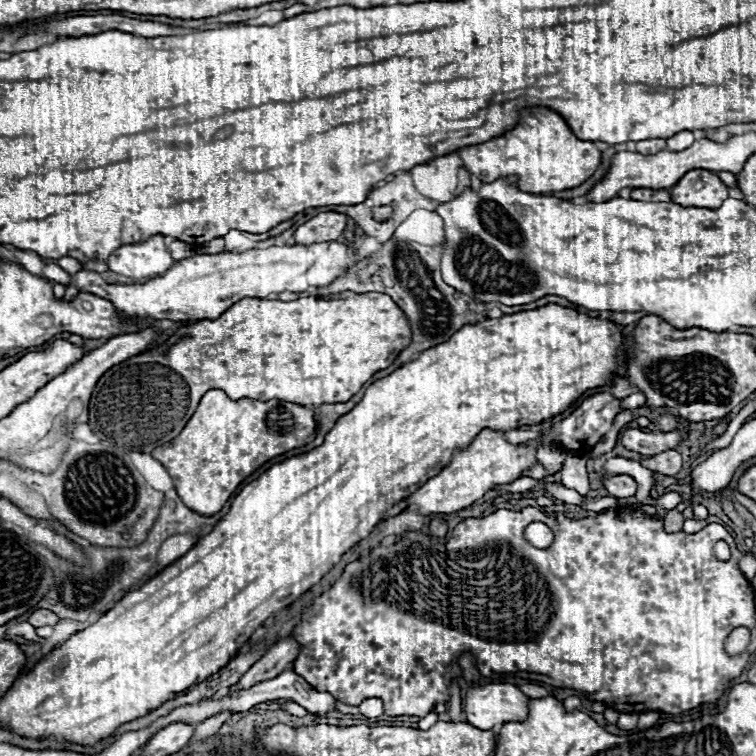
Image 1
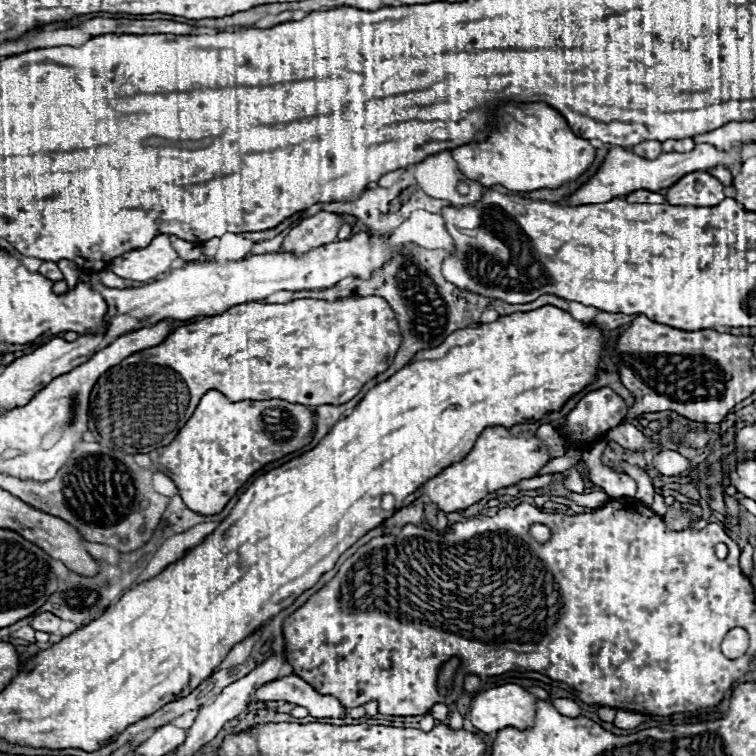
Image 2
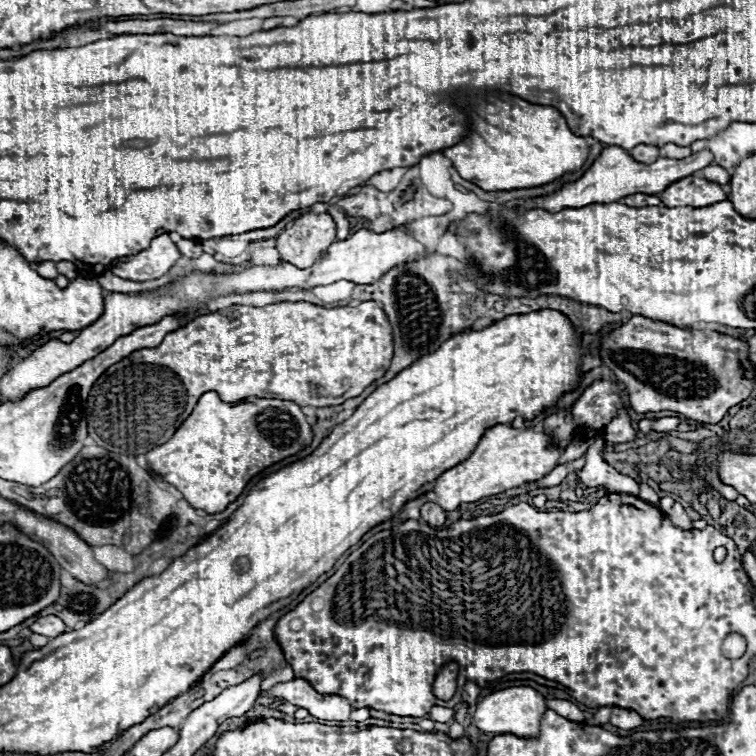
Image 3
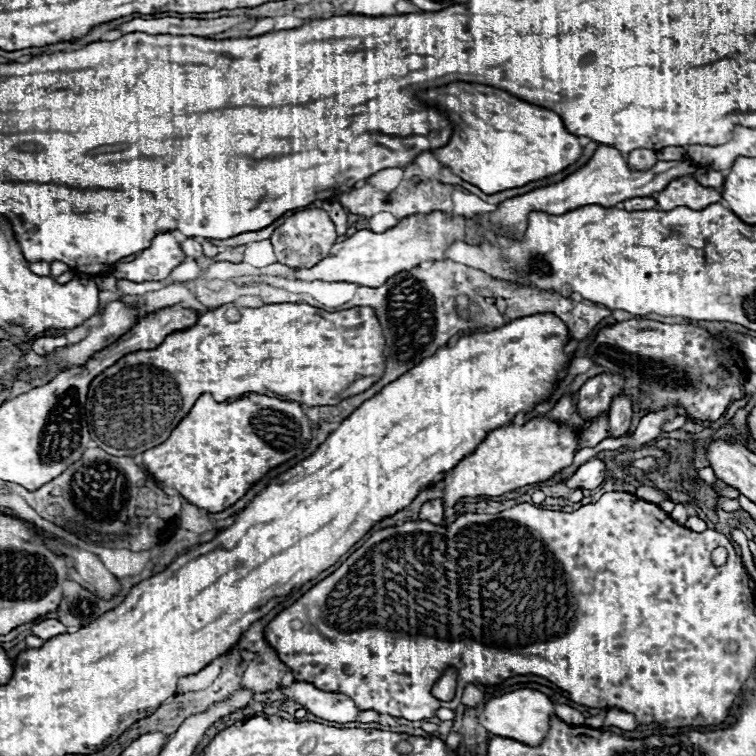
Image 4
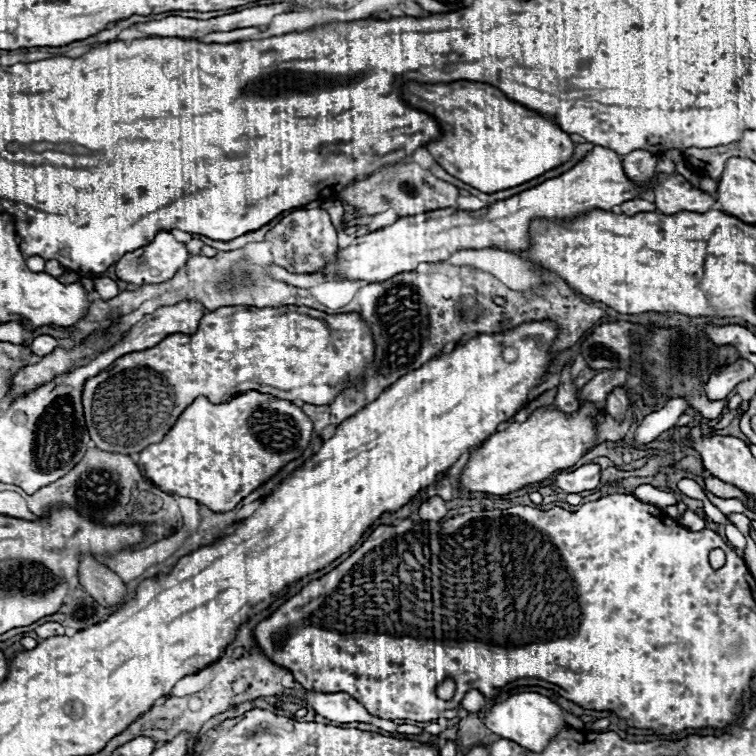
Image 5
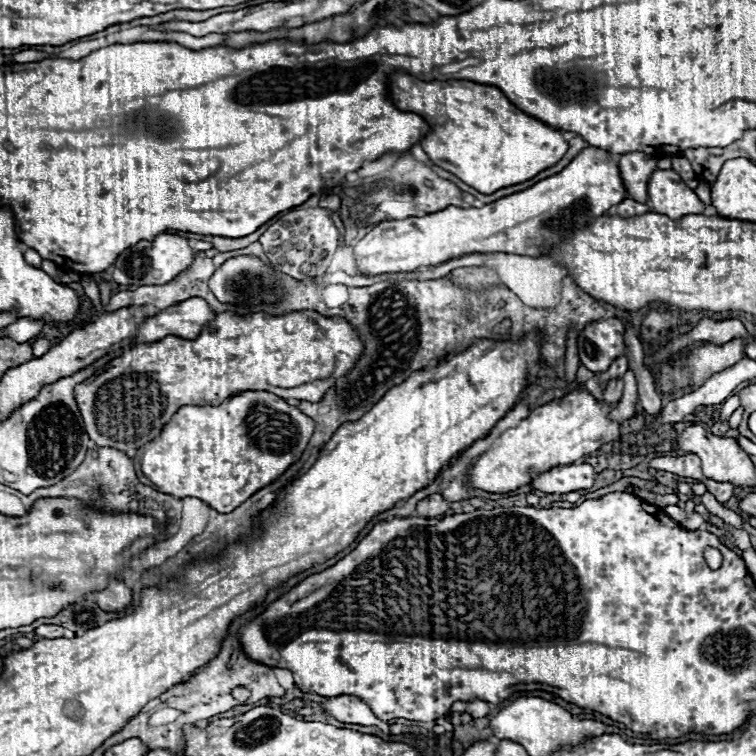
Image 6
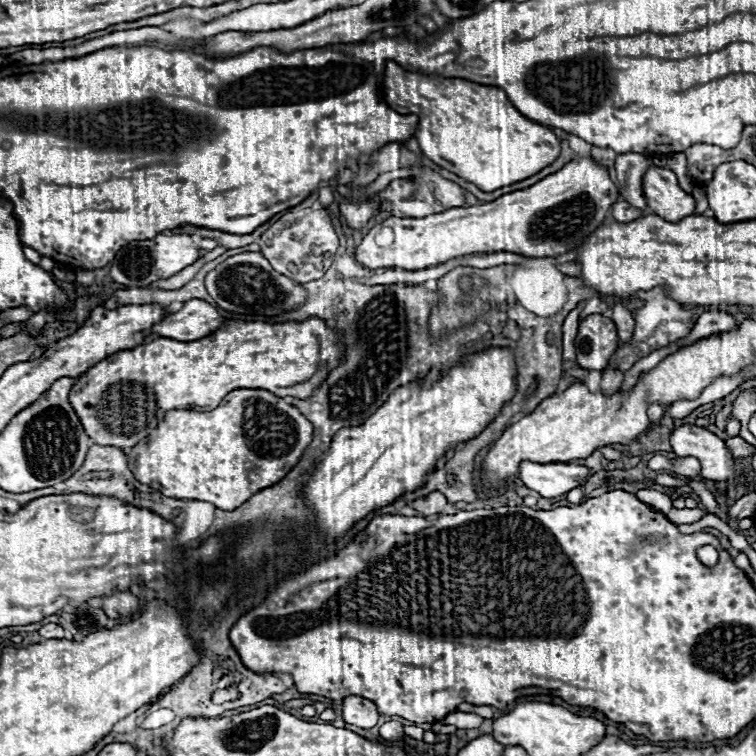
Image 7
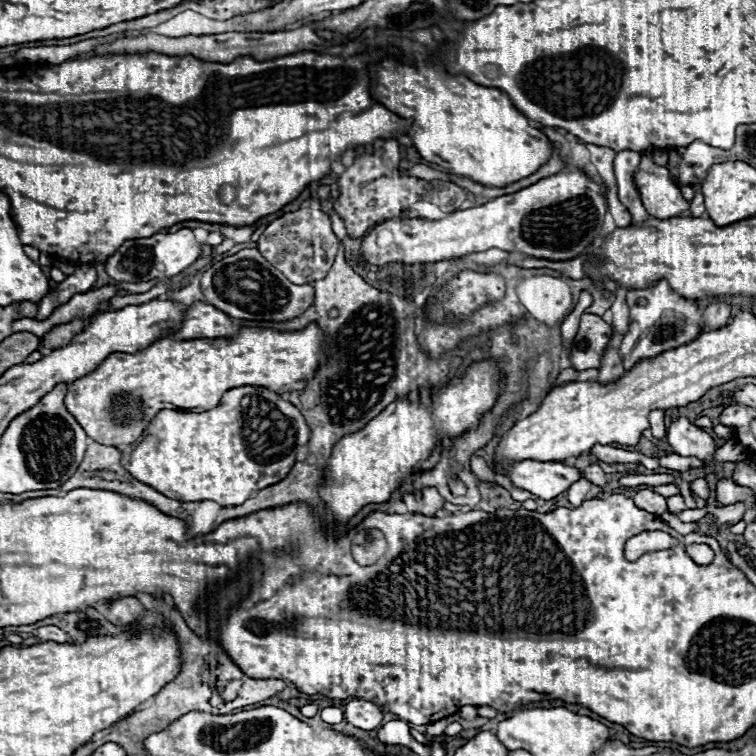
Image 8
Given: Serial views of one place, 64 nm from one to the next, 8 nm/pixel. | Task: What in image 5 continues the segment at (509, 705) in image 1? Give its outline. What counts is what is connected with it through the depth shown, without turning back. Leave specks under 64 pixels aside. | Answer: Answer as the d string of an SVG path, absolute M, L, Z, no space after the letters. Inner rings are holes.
M520 692L520 694L508 696L502 702L494 702L484 712L484 724L488 730L498 734L500 738L514 740L532 752L544 750L548 746L550 738L554 738L560 732L560 728L568 728L568 724L564 722L564 716L562 716L562 708L558 704L554 704L550 698L536 694L536 692Z

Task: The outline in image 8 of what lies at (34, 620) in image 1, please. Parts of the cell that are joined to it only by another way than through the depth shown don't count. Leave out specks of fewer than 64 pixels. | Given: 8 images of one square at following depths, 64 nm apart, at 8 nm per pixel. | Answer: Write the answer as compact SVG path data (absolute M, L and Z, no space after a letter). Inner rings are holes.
M42 626L42 628L36 630L36 634L44 642L48 642L48 640L52 640L52 642L68 642L68 634L64 630L60 630L58 626Z

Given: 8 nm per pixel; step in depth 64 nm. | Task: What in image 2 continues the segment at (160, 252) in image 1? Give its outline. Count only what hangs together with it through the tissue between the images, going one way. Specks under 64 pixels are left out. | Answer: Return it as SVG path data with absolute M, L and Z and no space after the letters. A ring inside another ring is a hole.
M160 234L146 248L136 248L136 250L124 252L122 256L112 258L108 268L120 278L146 282L146 280L154 280L156 276L168 272L176 258L178 256L168 236Z

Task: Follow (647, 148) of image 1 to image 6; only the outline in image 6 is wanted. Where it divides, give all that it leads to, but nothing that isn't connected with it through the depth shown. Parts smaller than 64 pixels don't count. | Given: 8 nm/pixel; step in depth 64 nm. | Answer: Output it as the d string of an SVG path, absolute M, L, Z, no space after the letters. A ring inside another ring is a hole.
M644 152L622 154L622 158L618 160L618 168L630 198L634 198L636 202L646 202L648 180L656 170L656 158Z

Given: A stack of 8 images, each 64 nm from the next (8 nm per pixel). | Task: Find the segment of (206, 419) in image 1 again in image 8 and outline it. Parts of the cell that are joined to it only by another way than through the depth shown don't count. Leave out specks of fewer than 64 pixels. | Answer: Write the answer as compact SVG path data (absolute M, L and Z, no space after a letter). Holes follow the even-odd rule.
M240 386L228 390L220 404L208 412L160 410L146 428L144 440L130 454L126 470L136 480L152 486L172 500L212 500L220 506L240 506L246 498L250 498L250 494L284 480L296 462L298 450L306 446L308 440L310 428L294 404L262 386Z

